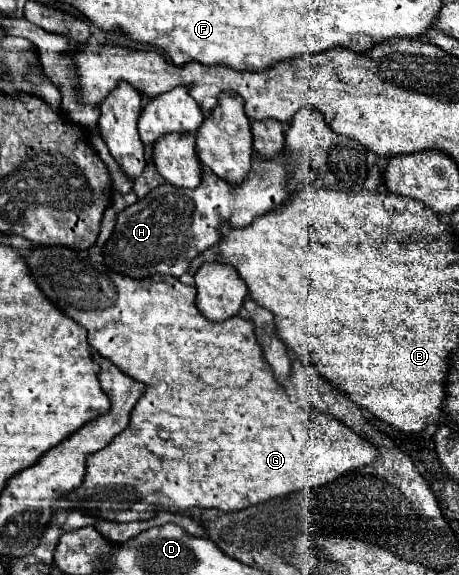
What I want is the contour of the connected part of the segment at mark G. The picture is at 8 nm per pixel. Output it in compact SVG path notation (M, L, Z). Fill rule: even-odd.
M39 246L39 248L33 248L33 250L29 250L25 254L25 262L27 262L29 272L35 278L37 286L41 288L41 292L65 316L73 318L75 322L79 322L81 326L87 328L89 342L91 342L93 350L97 350L103 358L111 360L119 370L123 370L123 374L129 374L133 380L145 384L145 392L139 398L137 406L133 408L131 422L129 422L127 428L115 436L109 446L105 446L103 450L87 456L85 480L83 480L83 484L79 488L75 488L67 496L71 510L81 510L81 512L87 512L93 518L109 520L109 522L131 522L129 514L121 514L123 500L127 500L129 504L135 504L135 502L147 504L145 506L147 512L145 514L137 514L143 520L145 518L149 520L155 512L161 512L161 510L183 512L183 510L189 510L189 508L217 508L217 510L223 510L223 512L237 512L241 508L249 508L253 504L261 504L261 502L277 498L277 496L285 496L285 494L295 492L295 490L315 488L315 486L333 482L333 478L345 474L347 470L355 470L357 466L365 466L365 462L373 462L373 446L365 438L361 438L359 434L355 434L347 426L339 424L339 420L335 420L335 418L331 418L327 414L315 412L315 410L307 412L307 410L303 410L301 406L297 406L295 402L291 402L287 398L283 386L277 384L271 366L263 358L263 350L259 348L259 344L255 340L253 324L247 318L233 316L233 318L223 320L223 322L211 322L205 316L201 316L201 312L193 304L193 300L195 300L195 288L193 286L181 284L173 276L151 276L151 278L135 280L135 278L119 274L119 278L117 278L117 272L111 272L111 268L107 268L103 264L97 264L97 262L91 262L91 258L87 254L77 252L73 248L65 248L65 246Z

